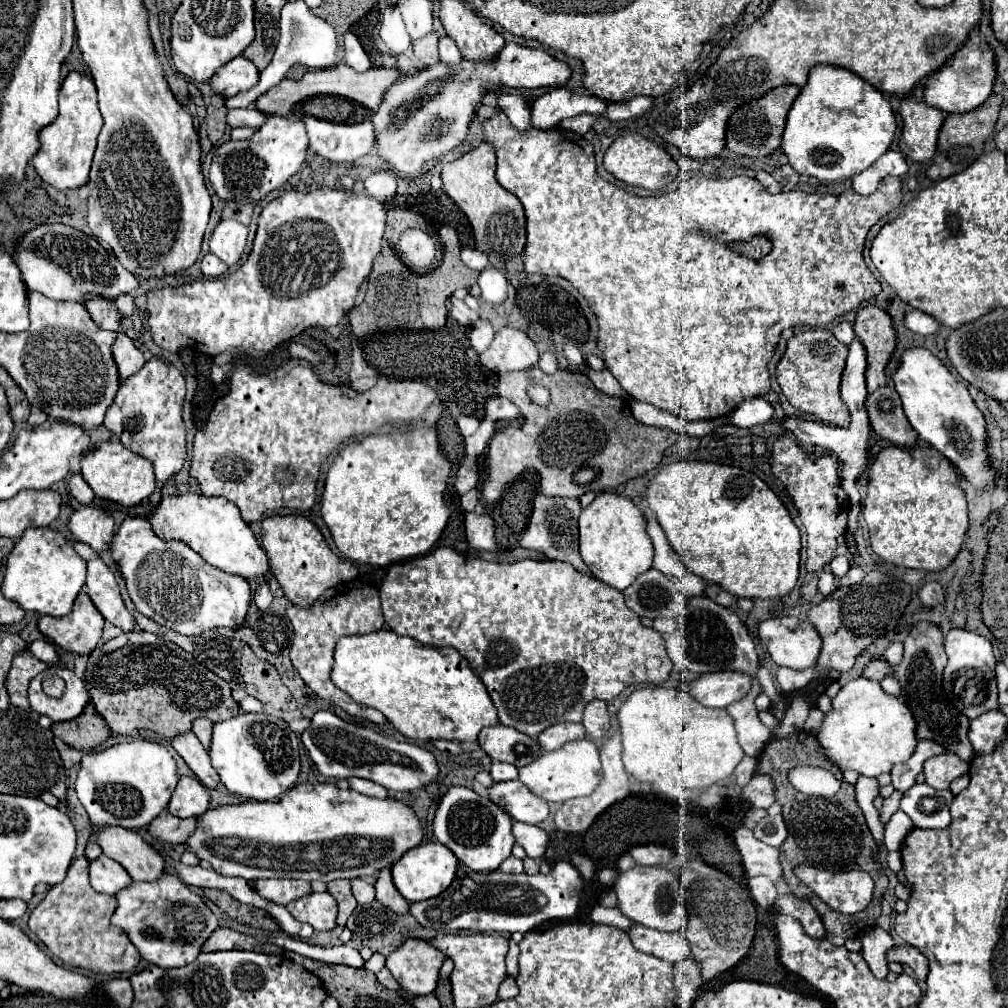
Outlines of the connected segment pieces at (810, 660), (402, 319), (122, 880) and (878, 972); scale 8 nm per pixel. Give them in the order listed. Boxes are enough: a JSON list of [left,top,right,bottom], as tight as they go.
[[759,617,821,671],[351,229,477,339],[89,855,133,895],[861,927,895,979]]

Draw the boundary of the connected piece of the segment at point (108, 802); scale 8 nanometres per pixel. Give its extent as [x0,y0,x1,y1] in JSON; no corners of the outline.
[75,741,179,843]

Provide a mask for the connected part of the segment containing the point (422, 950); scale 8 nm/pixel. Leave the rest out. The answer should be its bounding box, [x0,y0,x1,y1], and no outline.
[387,939,445,995]

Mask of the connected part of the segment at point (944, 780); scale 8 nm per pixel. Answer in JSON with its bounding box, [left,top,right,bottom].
[923,751,969,789]

